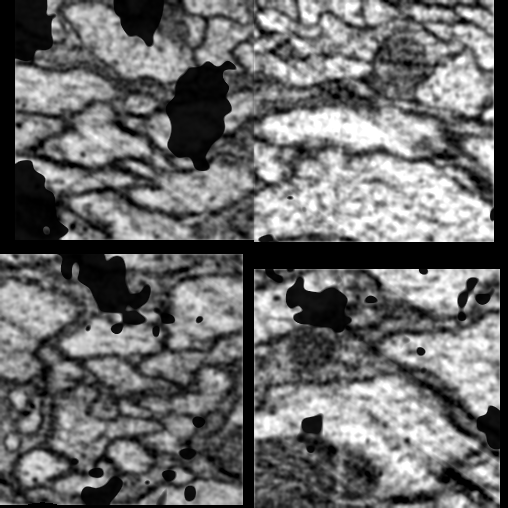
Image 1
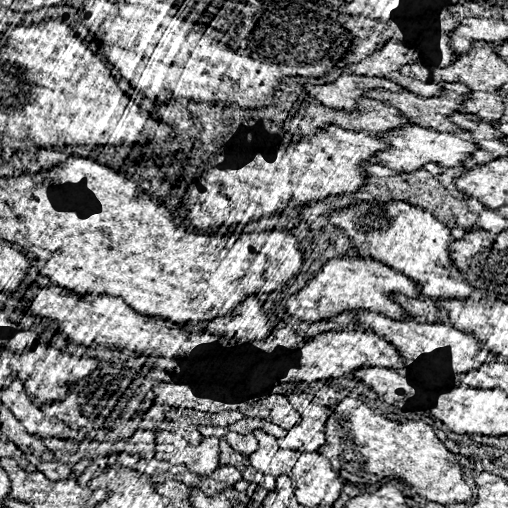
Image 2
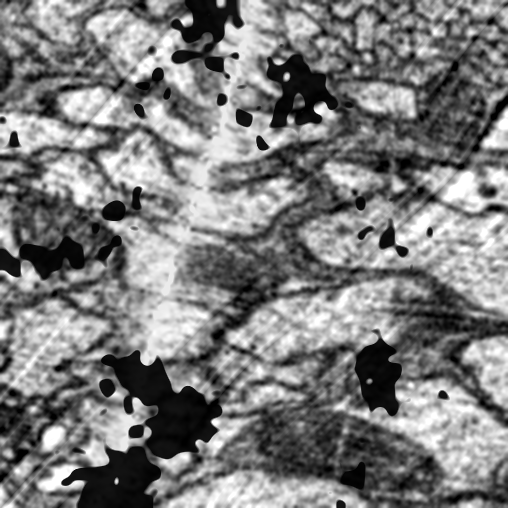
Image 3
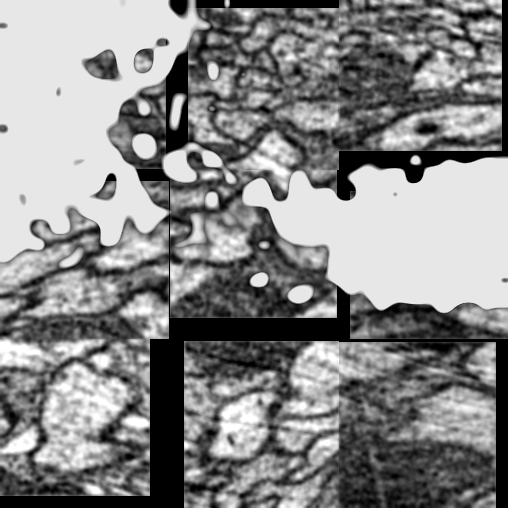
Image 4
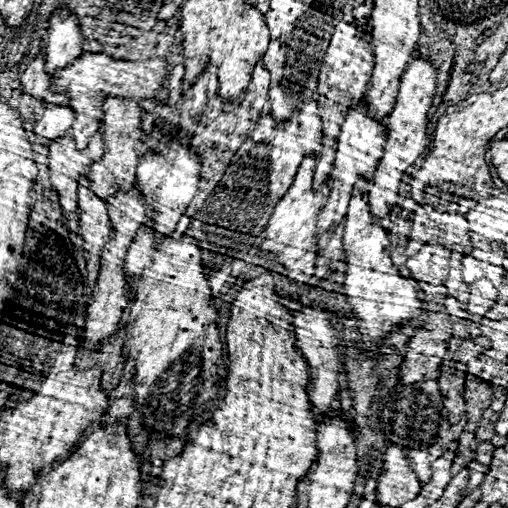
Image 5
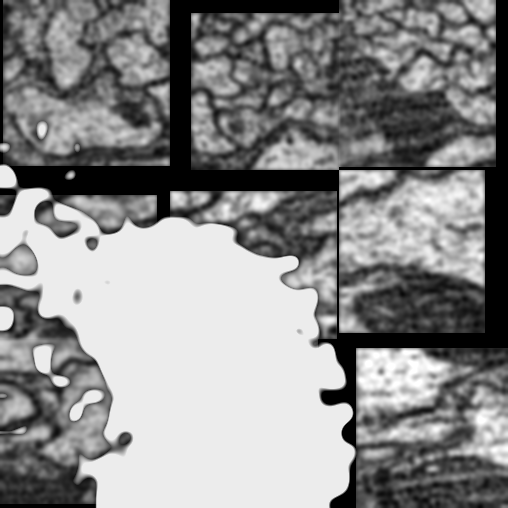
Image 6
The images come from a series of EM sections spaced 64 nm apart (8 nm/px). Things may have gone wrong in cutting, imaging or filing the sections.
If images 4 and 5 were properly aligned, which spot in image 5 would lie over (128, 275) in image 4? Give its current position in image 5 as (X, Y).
(339, 112)

